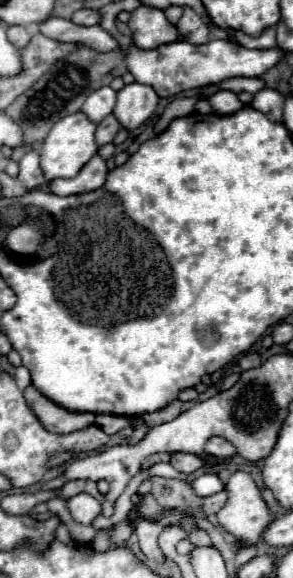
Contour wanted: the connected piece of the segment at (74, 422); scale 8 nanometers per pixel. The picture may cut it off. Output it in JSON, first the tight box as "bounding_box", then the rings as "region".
{"bounding_box":[23,385,95,435],"region":[[[29,385],[23,391],[23,395],[25,395],[25,401],[29,403],[29,407],[33,407],[33,415],[37,415],[37,419],[41,419],[41,425],[47,431],[57,431],[59,435],[65,435],[65,433],[73,433],[73,431],[79,431],[81,427],[89,427],[95,423],[93,413],[65,411],[65,409],[57,407],[53,401],[49,401],[47,397],[43,397],[33,385]]]}

